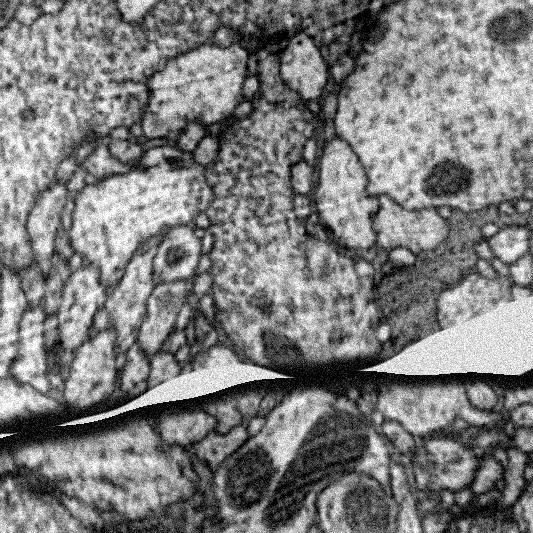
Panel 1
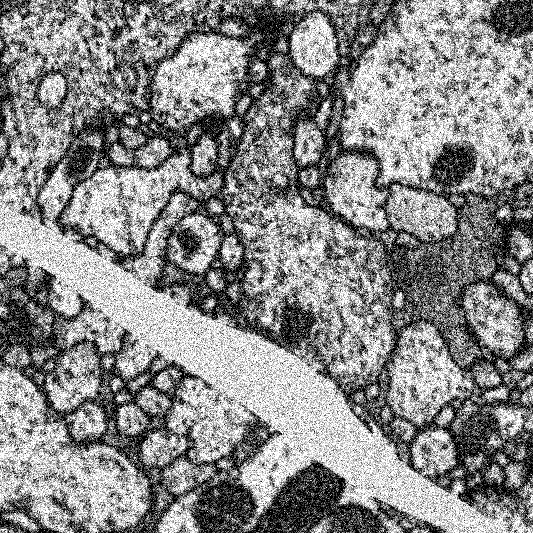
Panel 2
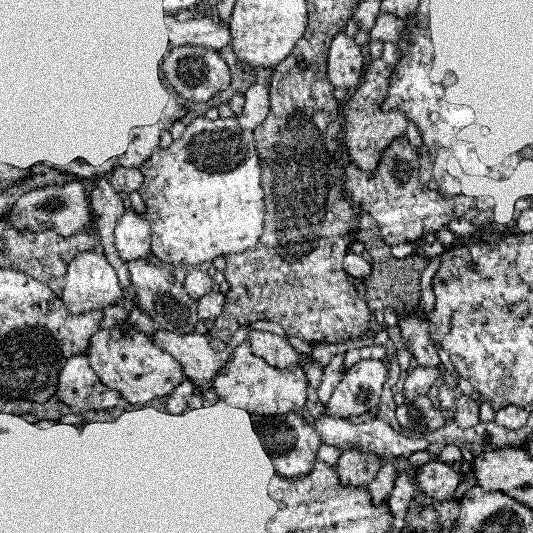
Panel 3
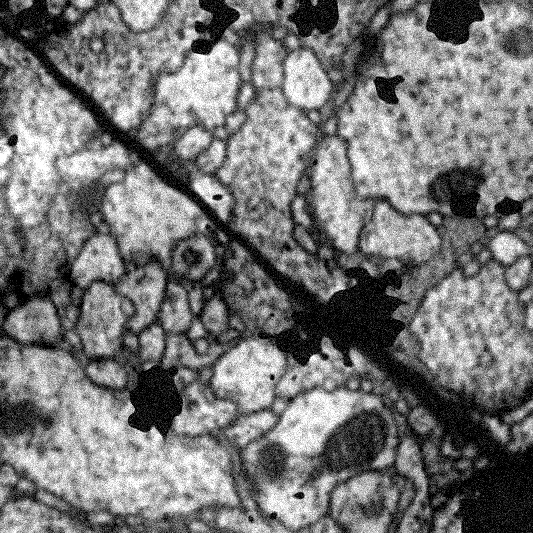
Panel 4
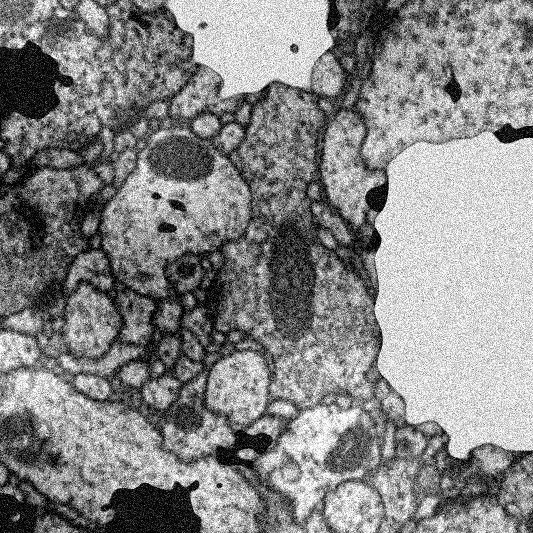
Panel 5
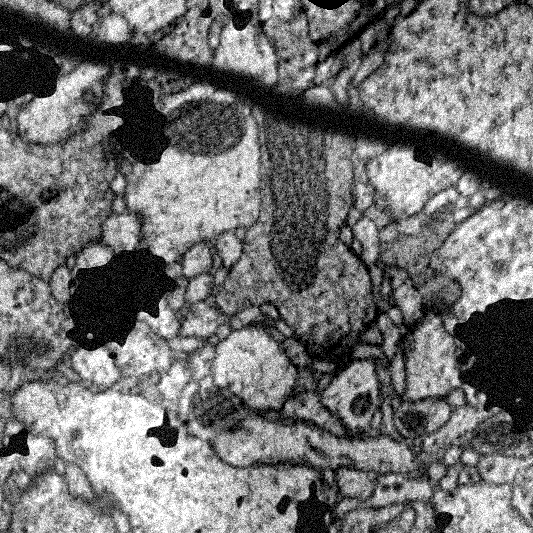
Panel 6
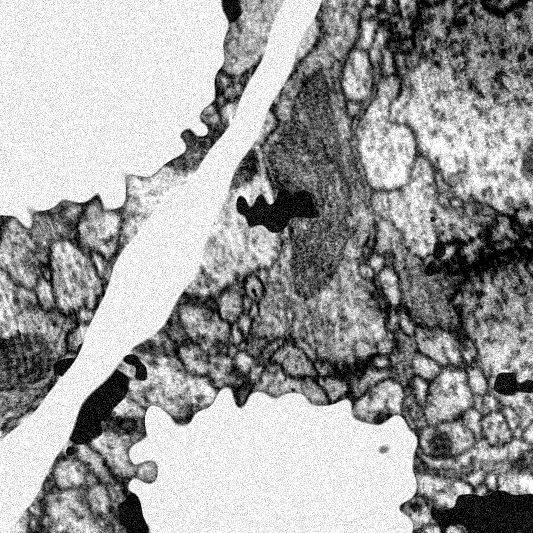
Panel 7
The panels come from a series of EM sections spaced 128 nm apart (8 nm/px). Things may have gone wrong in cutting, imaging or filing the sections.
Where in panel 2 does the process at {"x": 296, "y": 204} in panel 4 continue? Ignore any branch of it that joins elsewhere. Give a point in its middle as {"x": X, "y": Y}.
{"x": 309, "y": 141}

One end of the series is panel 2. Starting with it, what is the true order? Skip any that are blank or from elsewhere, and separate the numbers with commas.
2, 1, 4, 5, 6, 7, 3

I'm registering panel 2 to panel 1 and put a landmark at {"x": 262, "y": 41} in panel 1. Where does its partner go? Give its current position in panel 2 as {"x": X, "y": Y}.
{"x": 272, "y": 23}

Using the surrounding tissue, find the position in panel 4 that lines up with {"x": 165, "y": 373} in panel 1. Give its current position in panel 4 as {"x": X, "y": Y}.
{"x": 181, "y": 358}

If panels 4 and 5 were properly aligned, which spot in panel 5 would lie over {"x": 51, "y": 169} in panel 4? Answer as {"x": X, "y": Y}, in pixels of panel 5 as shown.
{"x": 35, "y": 187}

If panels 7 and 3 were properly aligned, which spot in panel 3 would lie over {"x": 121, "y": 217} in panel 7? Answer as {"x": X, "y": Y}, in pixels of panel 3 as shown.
{"x": 147, "y": 233}

